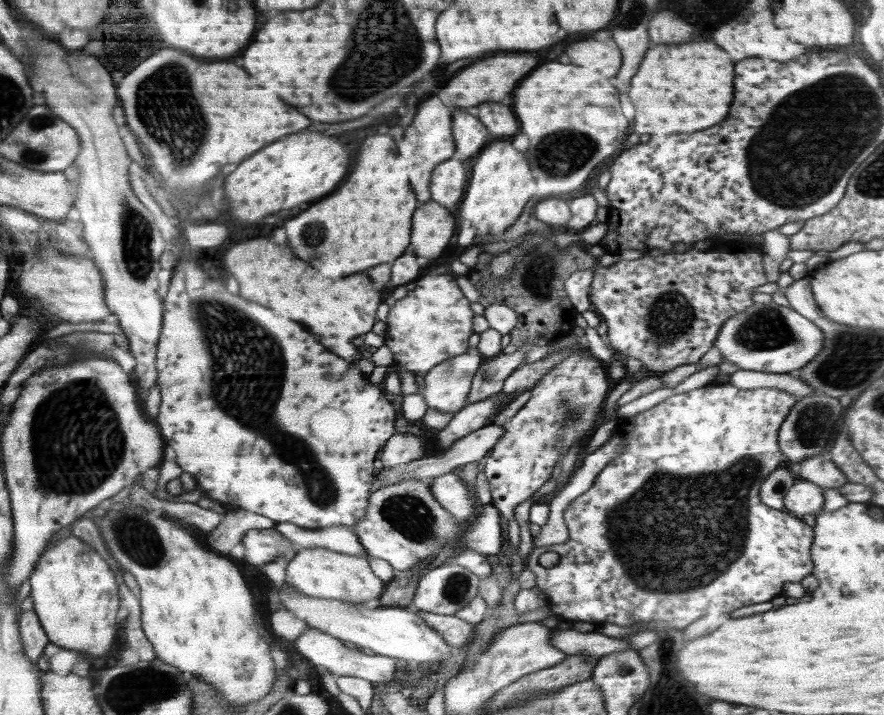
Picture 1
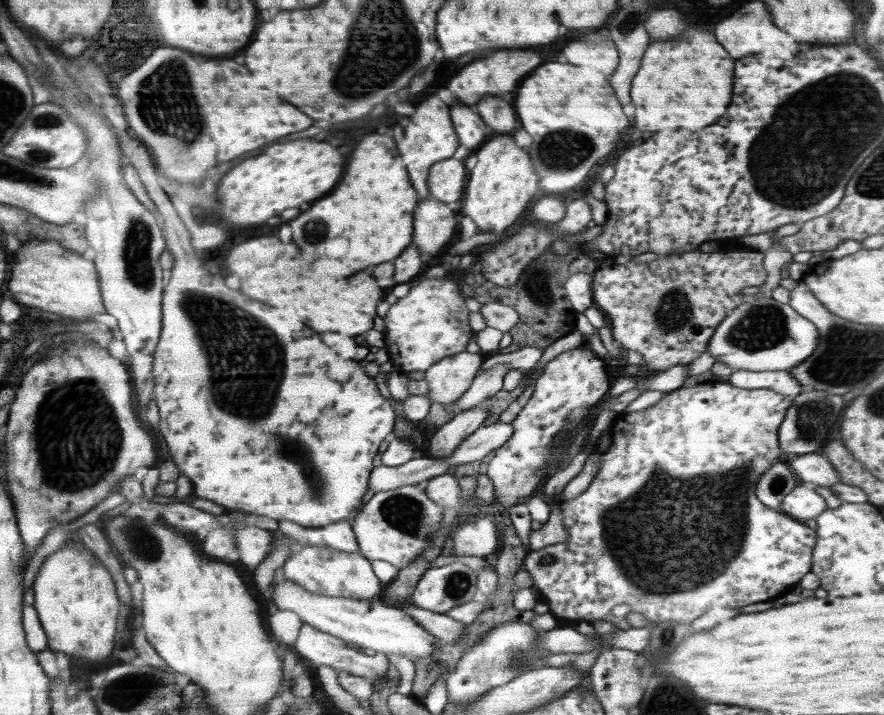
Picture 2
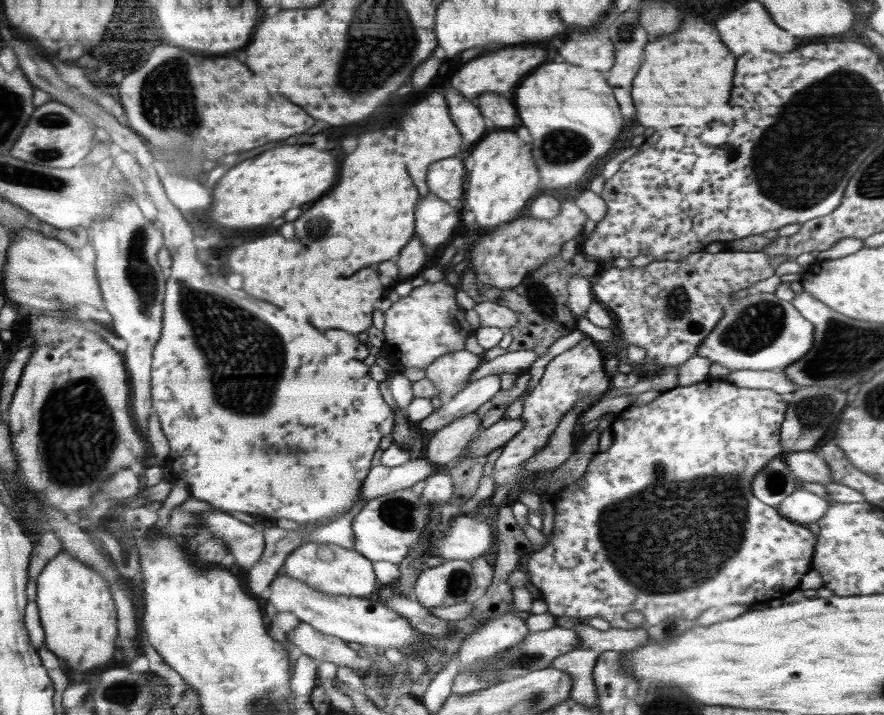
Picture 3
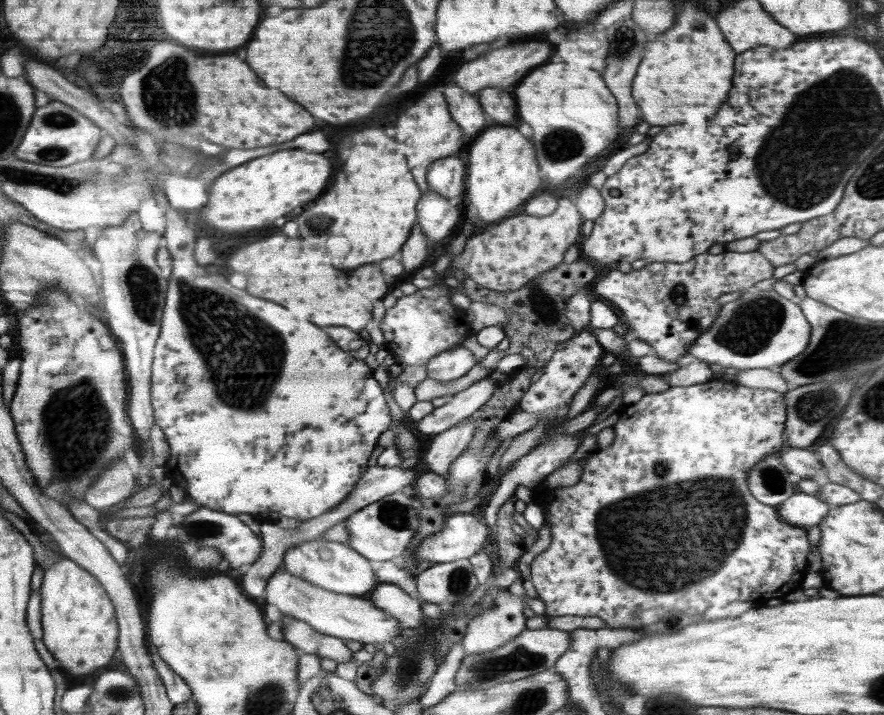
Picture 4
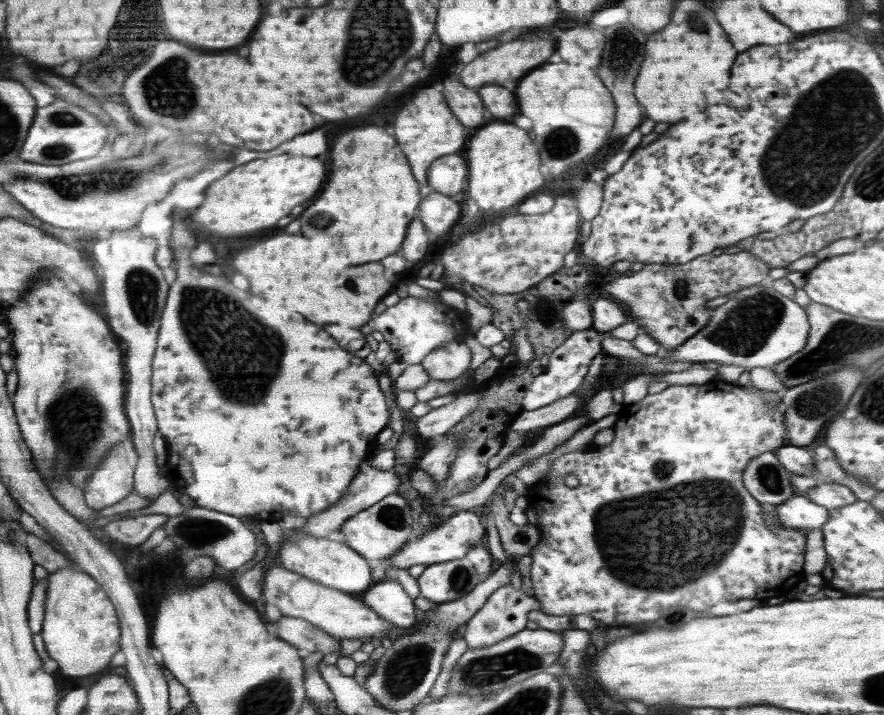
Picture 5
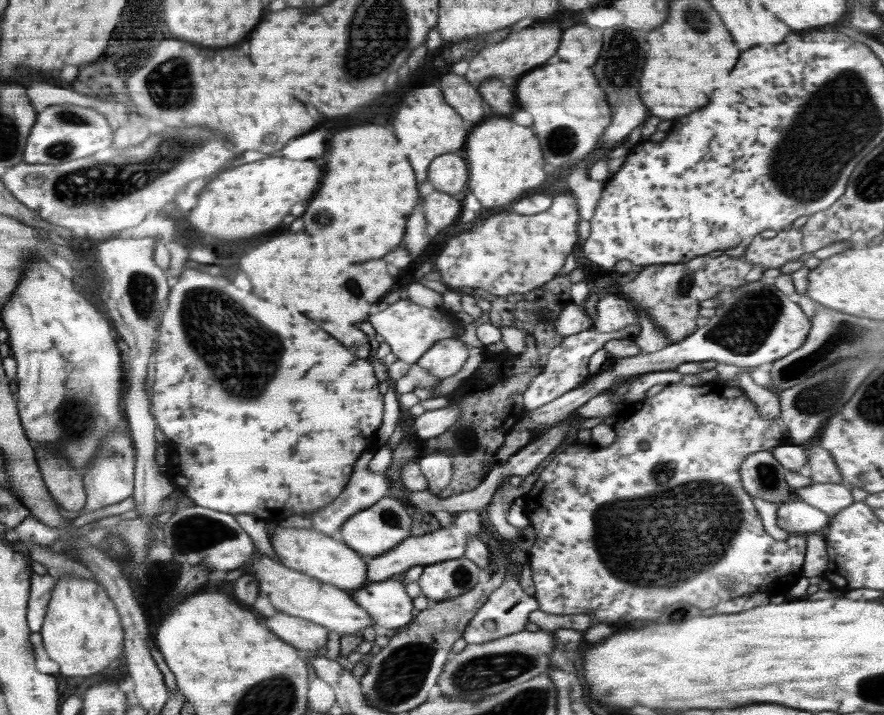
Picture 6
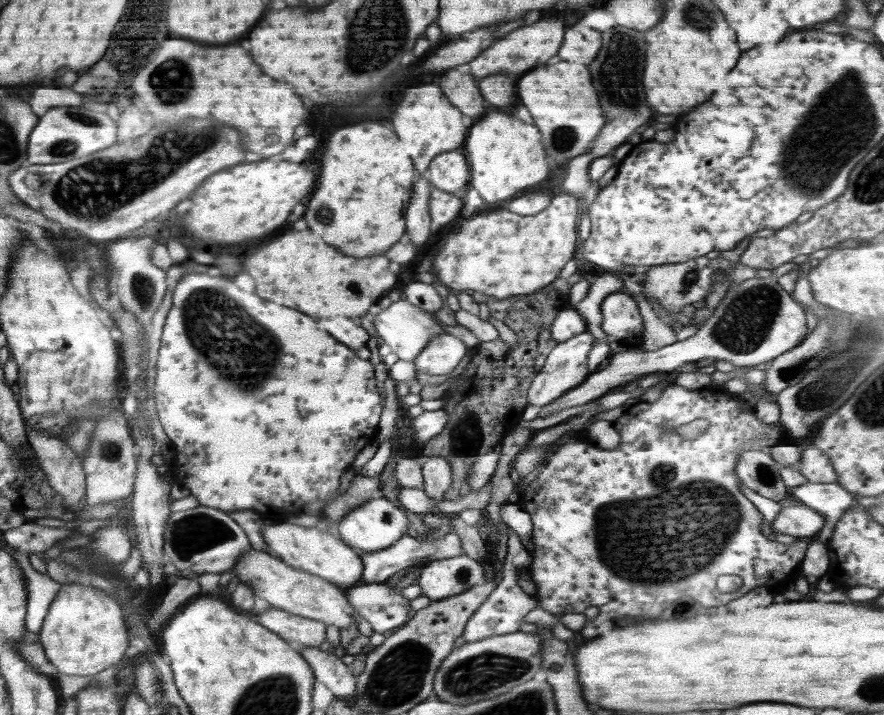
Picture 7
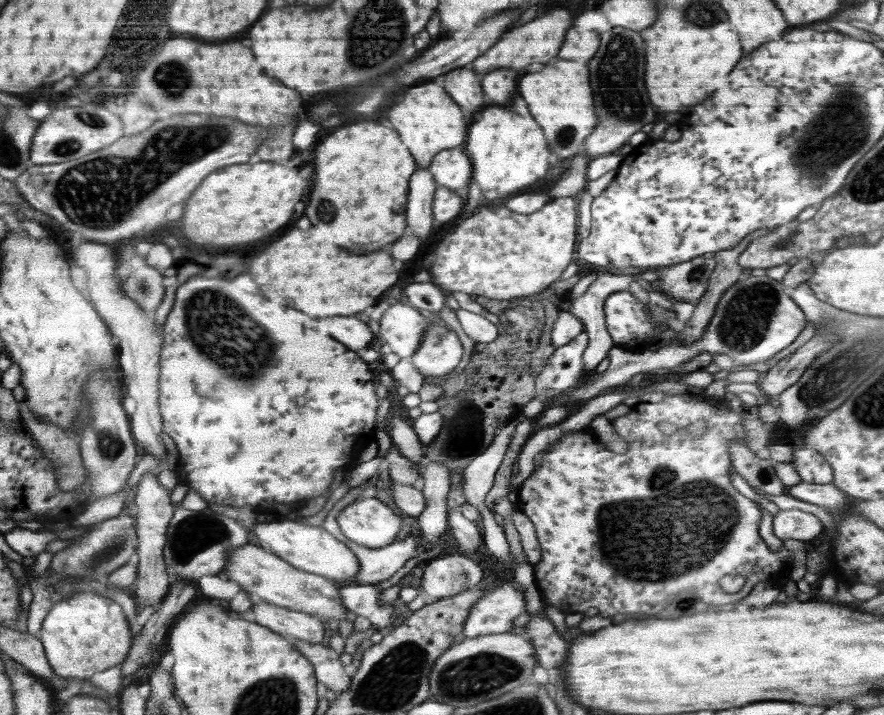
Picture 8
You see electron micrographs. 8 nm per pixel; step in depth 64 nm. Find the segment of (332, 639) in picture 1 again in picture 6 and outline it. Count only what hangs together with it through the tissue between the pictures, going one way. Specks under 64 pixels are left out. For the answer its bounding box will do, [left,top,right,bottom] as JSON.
[262,611,329,654]

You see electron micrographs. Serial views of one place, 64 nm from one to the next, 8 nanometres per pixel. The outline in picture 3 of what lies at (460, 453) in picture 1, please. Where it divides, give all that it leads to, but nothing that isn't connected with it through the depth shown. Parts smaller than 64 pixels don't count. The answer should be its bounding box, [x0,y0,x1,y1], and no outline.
[359,417,524,502]

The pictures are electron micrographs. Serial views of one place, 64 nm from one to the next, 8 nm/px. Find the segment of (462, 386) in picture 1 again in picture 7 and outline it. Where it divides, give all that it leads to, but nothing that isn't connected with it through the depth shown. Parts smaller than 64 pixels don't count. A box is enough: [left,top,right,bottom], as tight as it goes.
[413,333,469,374]

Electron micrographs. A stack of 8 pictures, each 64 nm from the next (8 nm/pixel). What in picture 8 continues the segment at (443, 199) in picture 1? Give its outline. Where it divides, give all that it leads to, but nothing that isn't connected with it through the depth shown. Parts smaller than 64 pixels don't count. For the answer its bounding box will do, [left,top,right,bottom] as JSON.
[428,143,472,191]

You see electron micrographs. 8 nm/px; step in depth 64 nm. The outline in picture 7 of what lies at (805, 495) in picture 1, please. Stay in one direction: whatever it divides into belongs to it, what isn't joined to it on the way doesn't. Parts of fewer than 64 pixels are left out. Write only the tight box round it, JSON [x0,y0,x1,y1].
[771,505,825,538]

